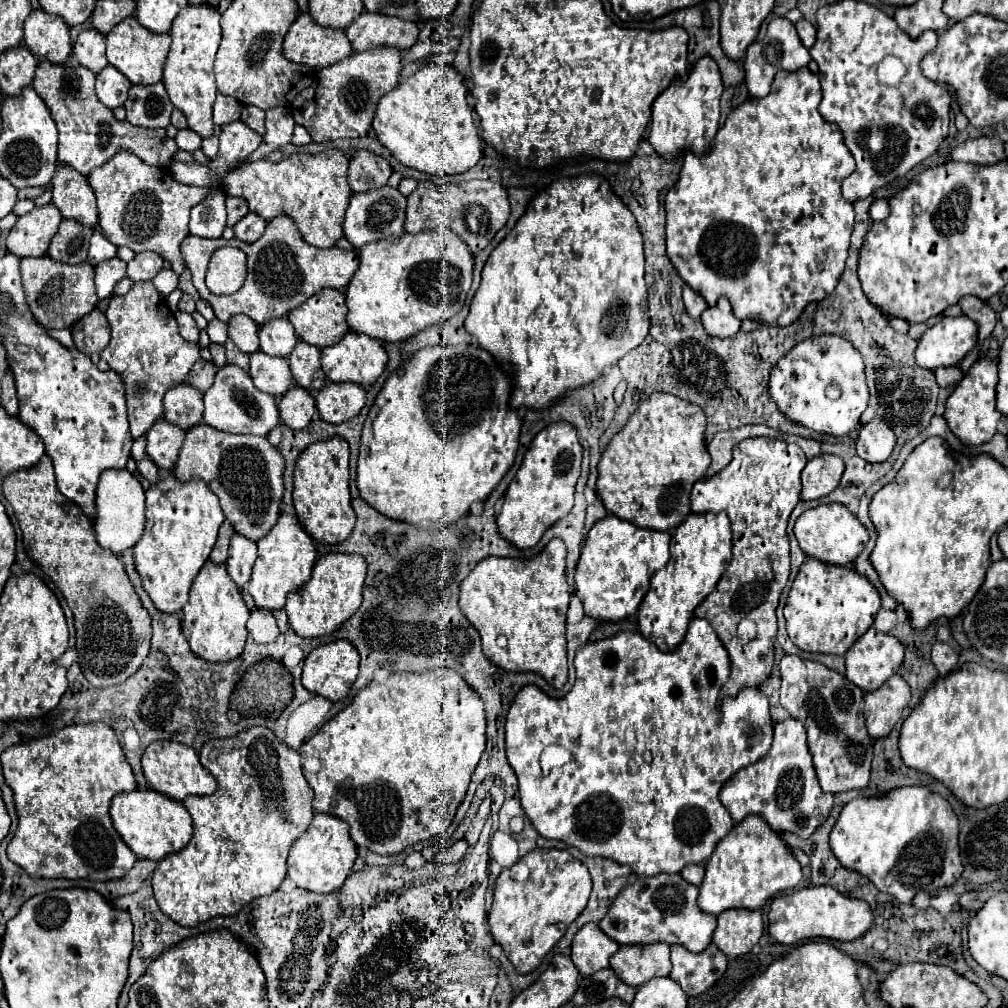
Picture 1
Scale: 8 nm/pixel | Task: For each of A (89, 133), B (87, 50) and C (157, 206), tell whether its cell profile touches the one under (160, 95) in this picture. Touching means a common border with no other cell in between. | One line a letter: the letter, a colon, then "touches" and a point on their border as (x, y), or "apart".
A: touches (143, 127)
B: apart
C: apart

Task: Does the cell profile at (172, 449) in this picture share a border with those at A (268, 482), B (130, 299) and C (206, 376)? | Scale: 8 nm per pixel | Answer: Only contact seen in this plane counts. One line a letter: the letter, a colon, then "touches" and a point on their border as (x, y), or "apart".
A: touches (178, 452)
B: touches (152, 424)
C: apart

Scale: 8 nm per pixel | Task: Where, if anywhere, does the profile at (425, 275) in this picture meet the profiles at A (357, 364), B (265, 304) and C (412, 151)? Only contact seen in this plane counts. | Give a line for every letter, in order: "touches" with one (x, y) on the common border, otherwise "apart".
A: touches (366, 334)
B: touches (355, 271)
C: apart

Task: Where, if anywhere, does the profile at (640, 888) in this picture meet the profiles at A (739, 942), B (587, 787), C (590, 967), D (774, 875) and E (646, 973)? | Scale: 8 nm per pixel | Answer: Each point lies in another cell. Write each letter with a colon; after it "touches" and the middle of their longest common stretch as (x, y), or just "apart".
A: touches (714, 928)
B: touches (656, 874)
C: touches (607, 935)
D: touches (699, 907)
E: touches (647, 943)

